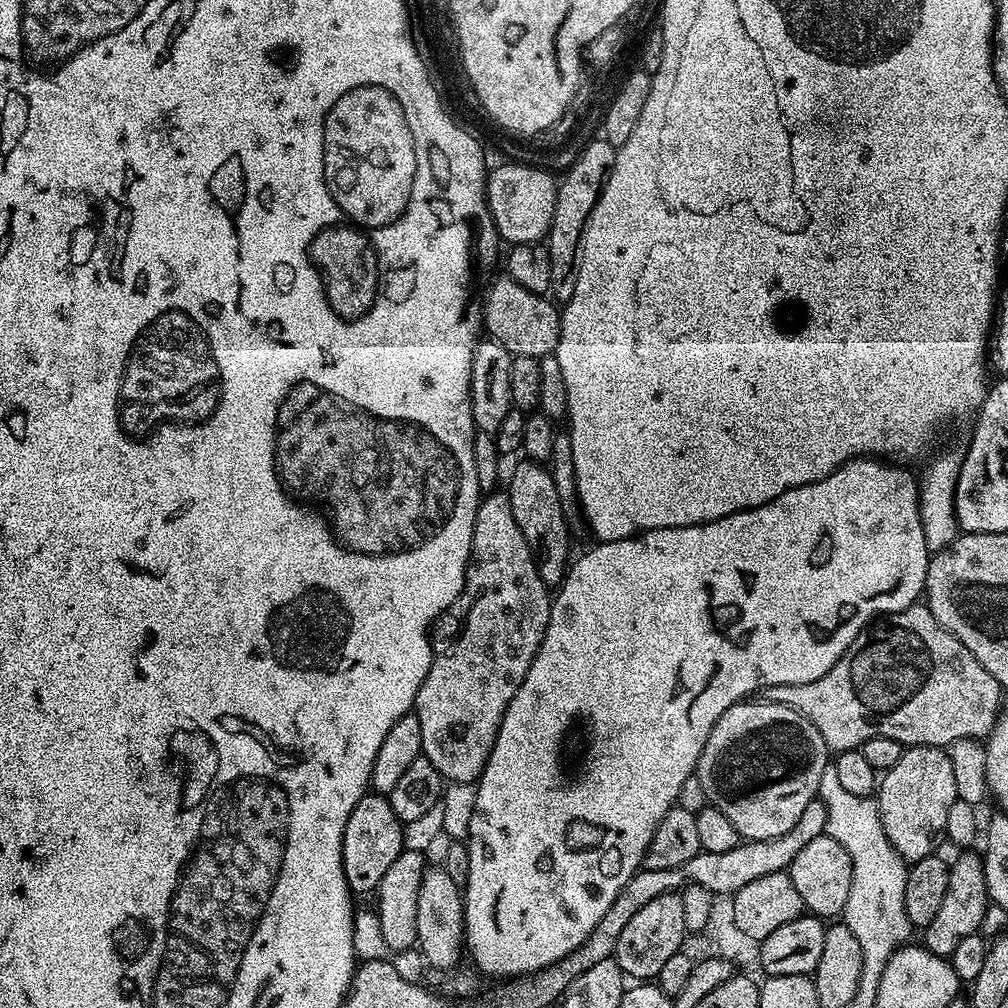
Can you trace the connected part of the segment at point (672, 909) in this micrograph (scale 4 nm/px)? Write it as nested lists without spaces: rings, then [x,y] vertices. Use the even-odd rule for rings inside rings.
[[[667,892],[646,902],[646,906],[626,922],[618,938],[615,959],[625,977],[636,982],[648,982],[656,977],[669,958],[674,958],[674,954],[685,947],[684,939],[686,914],[682,914],[682,898],[675,892]]]

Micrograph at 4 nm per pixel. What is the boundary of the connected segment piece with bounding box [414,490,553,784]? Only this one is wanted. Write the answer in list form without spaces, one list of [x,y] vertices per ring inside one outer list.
[[[489,491],[476,508],[464,592],[472,595],[472,605],[464,616],[464,625],[456,641],[452,644],[452,636],[448,632],[431,633],[434,645],[432,665],[416,695],[414,711],[422,725],[422,754],[434,762],[434,770],[438,770],[445,781],[476,784],[498,738],[506,706],[510,706],[510,698],[518,694],[518,686],[522,686],[526,670],[530,670],[530,662],[534,662],[538,654],[538,646],[550,622],[553,602],[549,585],[542,582],[530,546],[526,538],[522,538],[522,530],[514,519],[507,491]]]

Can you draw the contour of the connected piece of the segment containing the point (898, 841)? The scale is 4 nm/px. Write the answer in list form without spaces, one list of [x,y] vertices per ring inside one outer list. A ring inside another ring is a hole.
[[[914,744],[905,747],[902,758],[894,762],[878,780],[878,807],[882,830],[890,838],[890,846],[898,850],[905,862],[915,862],[933,855],[945,839],[946,816],[955,800],[953,767],[944,748]]]

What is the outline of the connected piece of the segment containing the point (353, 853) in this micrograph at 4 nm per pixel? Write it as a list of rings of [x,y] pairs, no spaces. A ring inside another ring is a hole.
[[[365,794],[358,806],[350,810],[350,818],[346,822],[342,838],[342,862],[349,892],[372,894],[379,889],[382,877],[386,875],[386,870],[390,870],[394,858],[405,851],[404,827],[398,814],[394,814],[394,806],[390,806],[387,795],[384,794]]]

